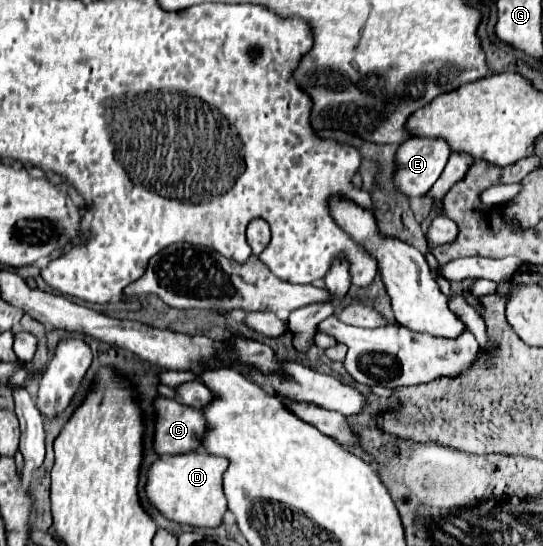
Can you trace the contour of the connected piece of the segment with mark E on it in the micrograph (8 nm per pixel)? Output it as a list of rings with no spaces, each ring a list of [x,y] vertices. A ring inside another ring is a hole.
[[[415,137],[397,151],[395,185],[407,197],[425,195],[439,179],[453,149],[445,139]]]

